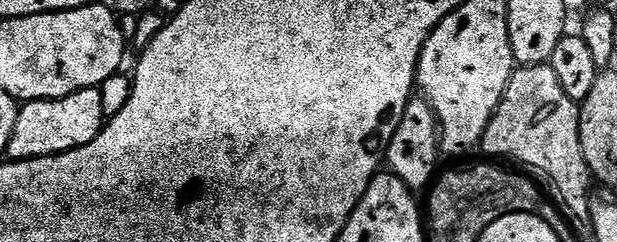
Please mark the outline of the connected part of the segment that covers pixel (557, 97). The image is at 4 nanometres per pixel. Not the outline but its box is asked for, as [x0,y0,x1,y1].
[480,63,592,222]

